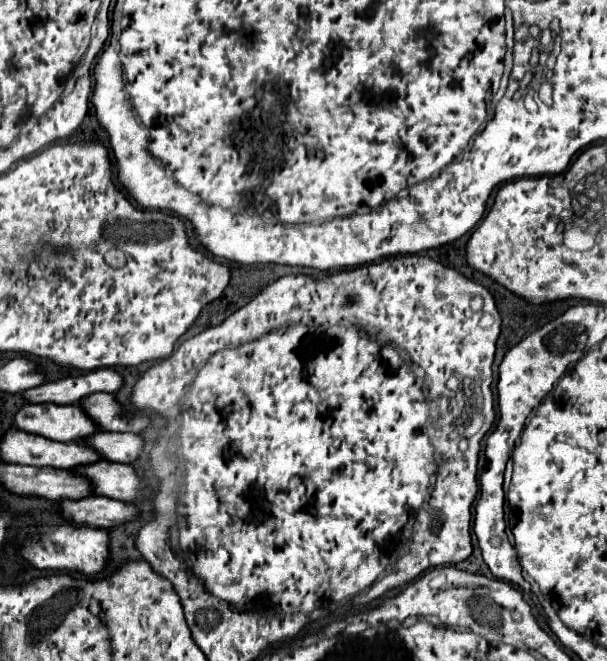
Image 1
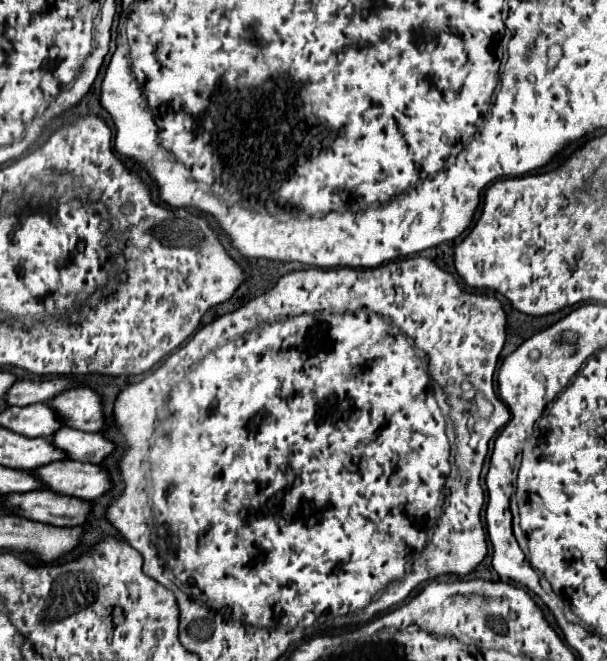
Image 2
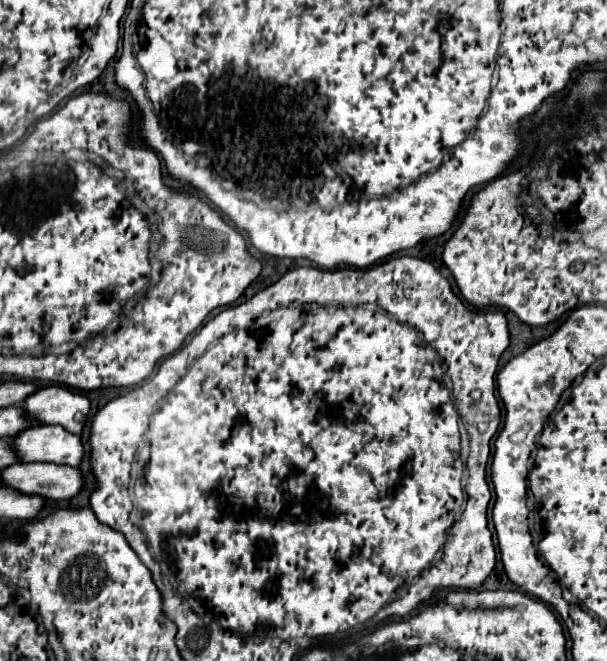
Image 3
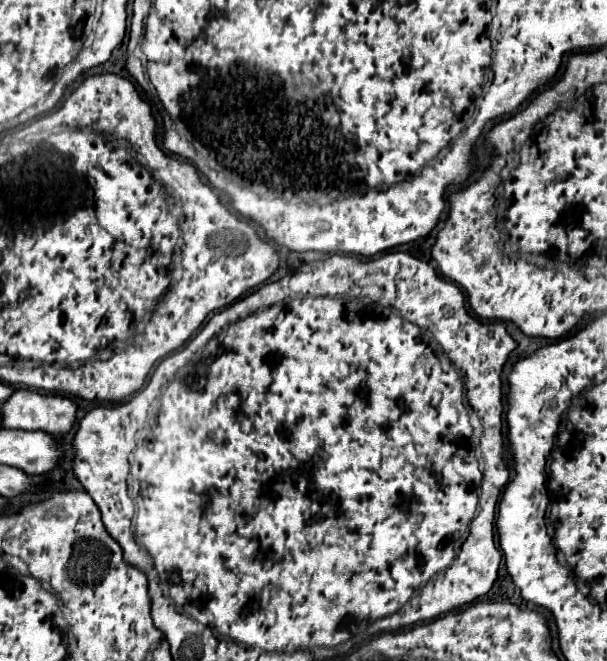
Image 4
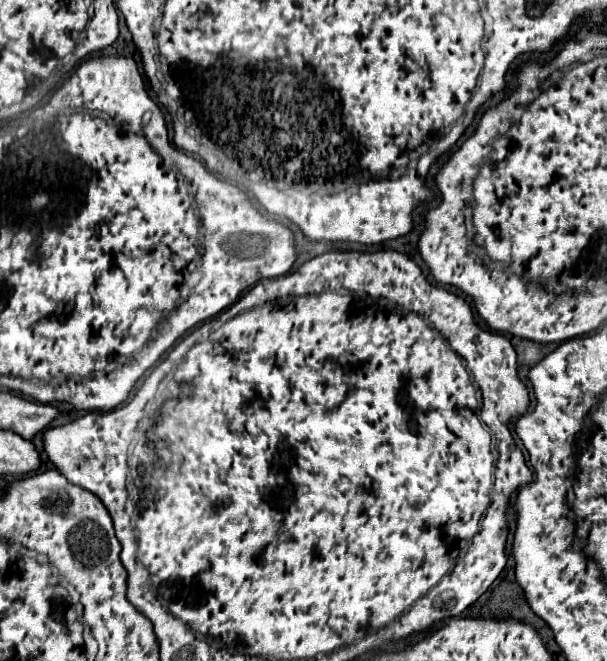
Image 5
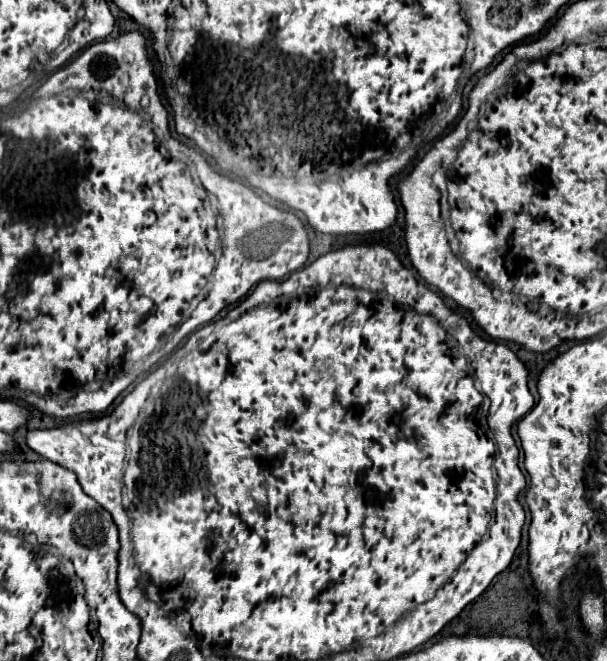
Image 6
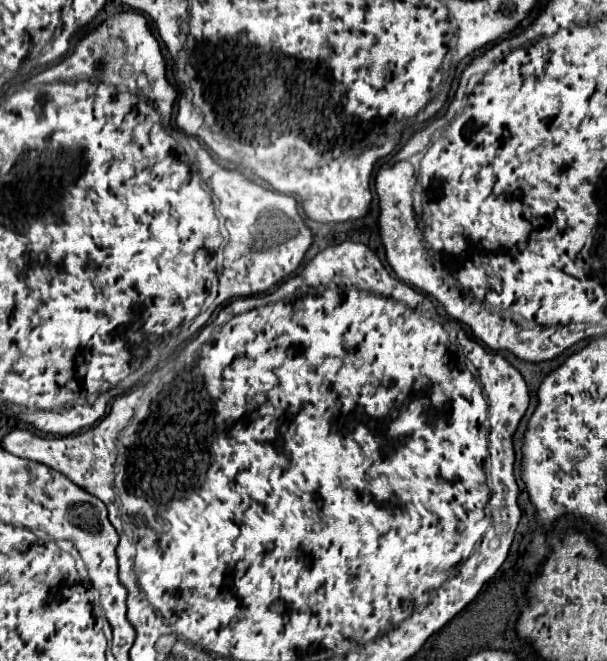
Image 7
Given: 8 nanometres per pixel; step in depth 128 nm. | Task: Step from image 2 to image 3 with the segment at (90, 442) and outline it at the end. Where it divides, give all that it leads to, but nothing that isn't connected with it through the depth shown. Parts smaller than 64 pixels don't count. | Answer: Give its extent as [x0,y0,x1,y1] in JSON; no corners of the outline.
[14,424,84,466]

